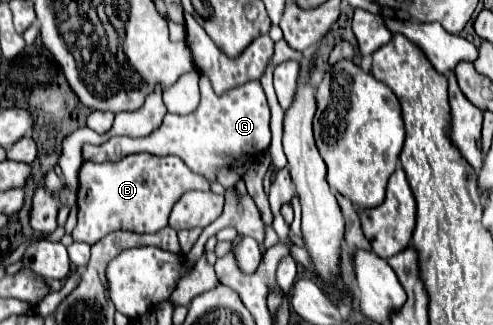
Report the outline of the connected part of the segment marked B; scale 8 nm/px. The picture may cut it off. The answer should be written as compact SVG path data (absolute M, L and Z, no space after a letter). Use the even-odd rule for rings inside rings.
M147 152L125 156L119 162L83 162L79 172L79 222L73 230L75 242L95 244L109 232L131 230L153 234L167 226L171 208L189 190L209 192L209 182L191 172L177 156L153 156Z

